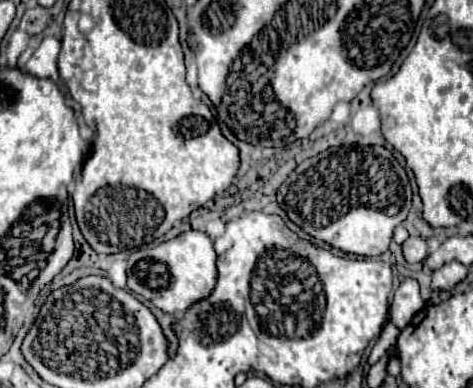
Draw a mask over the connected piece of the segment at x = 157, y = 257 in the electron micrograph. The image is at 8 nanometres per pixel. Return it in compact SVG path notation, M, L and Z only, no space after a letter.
M184 232L158 246L136 248L128 258L128 288L166 314L182 316L192 304L214 292L218 280L214 242L204 232Z

